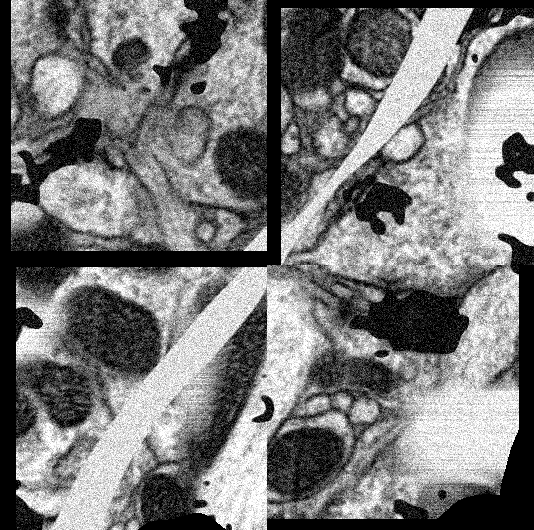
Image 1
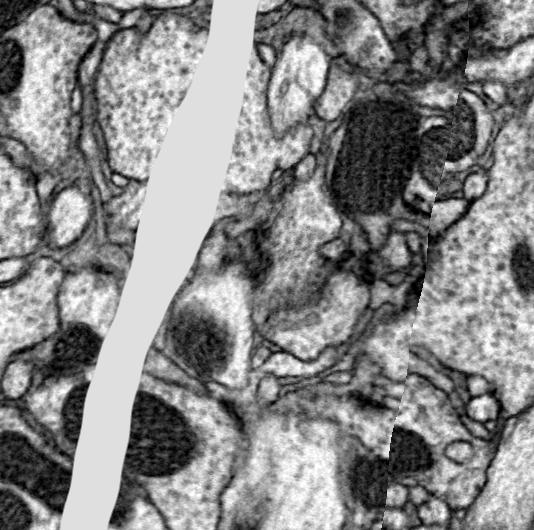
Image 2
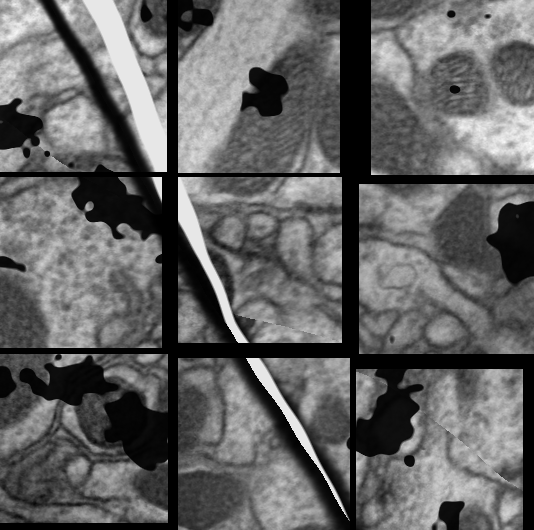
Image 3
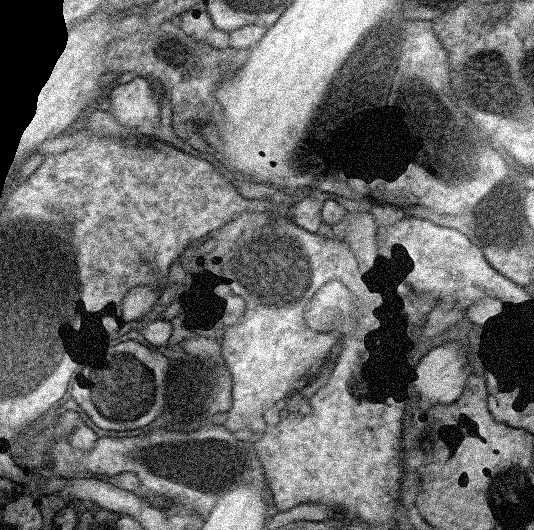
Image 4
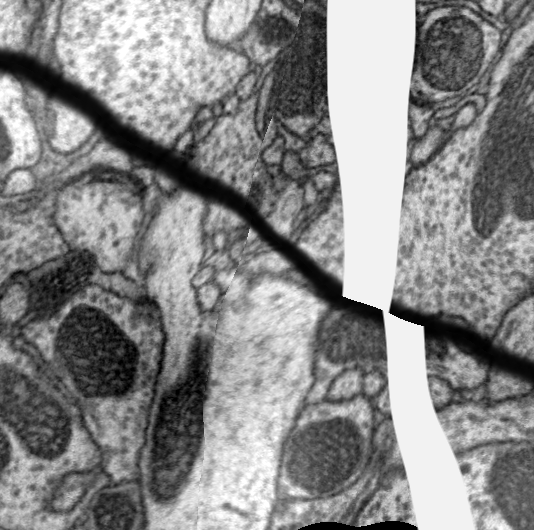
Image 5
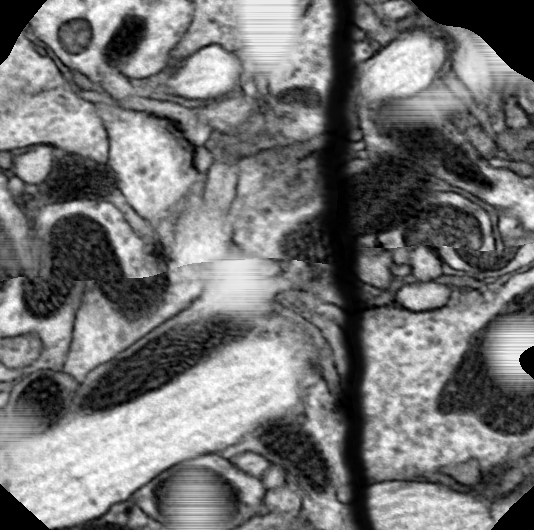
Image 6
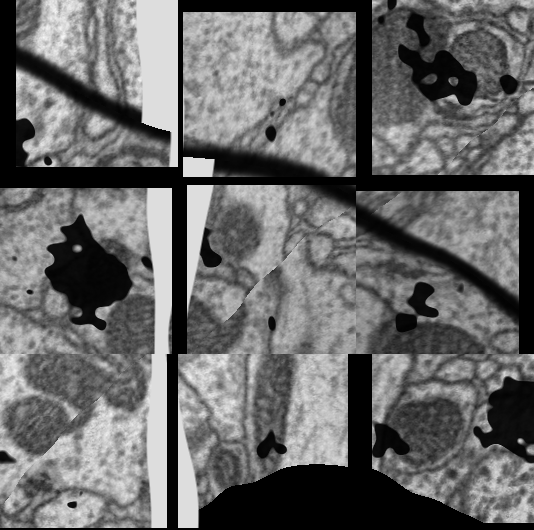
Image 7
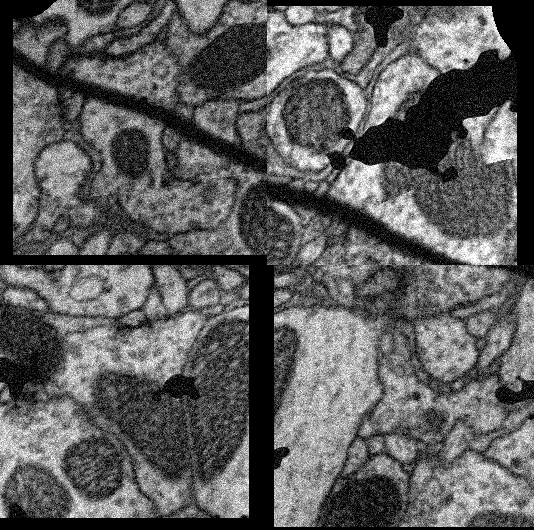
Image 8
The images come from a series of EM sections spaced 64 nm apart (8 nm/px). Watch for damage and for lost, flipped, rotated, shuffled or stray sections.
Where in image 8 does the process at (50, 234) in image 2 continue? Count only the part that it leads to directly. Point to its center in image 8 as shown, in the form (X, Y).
(62, 170)

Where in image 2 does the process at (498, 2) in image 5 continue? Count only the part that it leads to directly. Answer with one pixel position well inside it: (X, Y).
(497, 93)

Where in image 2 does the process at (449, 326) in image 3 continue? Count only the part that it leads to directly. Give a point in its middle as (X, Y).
(8, 270)

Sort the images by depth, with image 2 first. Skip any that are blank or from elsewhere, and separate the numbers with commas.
2, 7, 5, 6, 1, 4, 3, 8

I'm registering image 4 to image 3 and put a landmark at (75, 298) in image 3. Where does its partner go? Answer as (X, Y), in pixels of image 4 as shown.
(108, 265)

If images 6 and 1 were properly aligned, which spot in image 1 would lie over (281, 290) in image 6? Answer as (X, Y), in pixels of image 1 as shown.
(230, 241)

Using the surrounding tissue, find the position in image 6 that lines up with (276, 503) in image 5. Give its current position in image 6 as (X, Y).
(121, 502)

